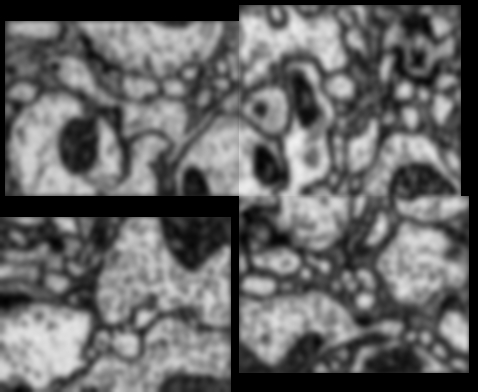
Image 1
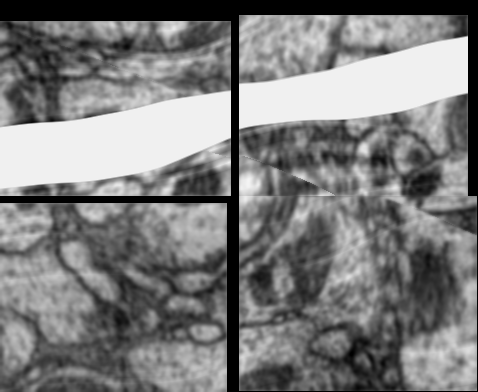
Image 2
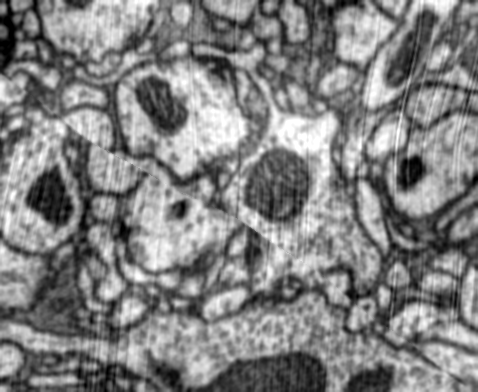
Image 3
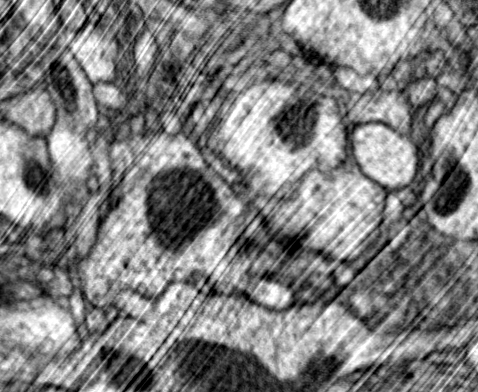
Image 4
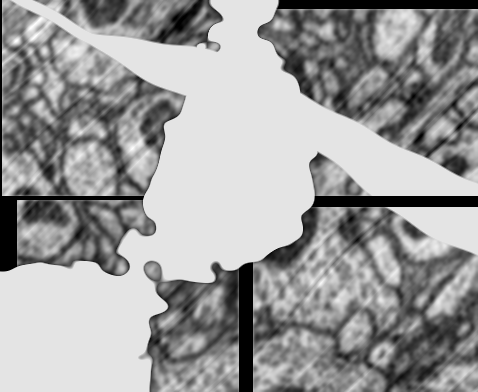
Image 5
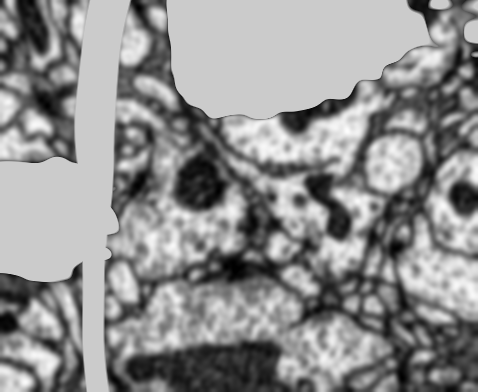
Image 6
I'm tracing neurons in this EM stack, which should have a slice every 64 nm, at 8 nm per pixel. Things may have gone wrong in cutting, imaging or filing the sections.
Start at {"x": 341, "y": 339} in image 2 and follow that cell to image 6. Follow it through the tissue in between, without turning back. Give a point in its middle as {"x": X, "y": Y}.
{"x": 122, "y": 280}

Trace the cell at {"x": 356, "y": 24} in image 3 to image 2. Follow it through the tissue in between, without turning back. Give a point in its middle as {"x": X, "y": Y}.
{"x": 415, "y": 20}

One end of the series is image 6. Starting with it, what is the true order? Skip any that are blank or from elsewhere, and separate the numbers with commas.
6, 5, 3, 4, 1, 2

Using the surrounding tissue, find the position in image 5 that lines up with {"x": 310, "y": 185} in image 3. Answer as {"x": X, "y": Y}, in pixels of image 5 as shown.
{"x": 317, "y": 229}

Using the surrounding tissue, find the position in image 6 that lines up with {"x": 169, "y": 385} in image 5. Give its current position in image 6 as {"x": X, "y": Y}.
{"x": 296, "y": 354}

